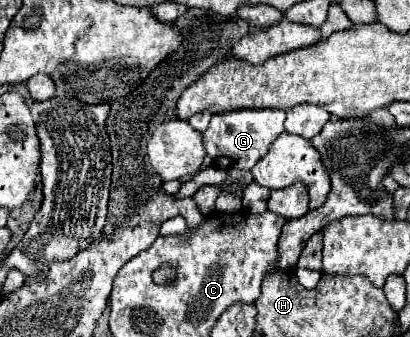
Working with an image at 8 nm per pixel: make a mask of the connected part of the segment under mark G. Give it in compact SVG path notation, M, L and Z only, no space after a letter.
M230 110L218 112L212 116L208 130L204 132L204 146L208 156L212 158L214 166L218 168L238 168L238 170L252 170L252 166L268 152L268 146L284 132L284 110Z

